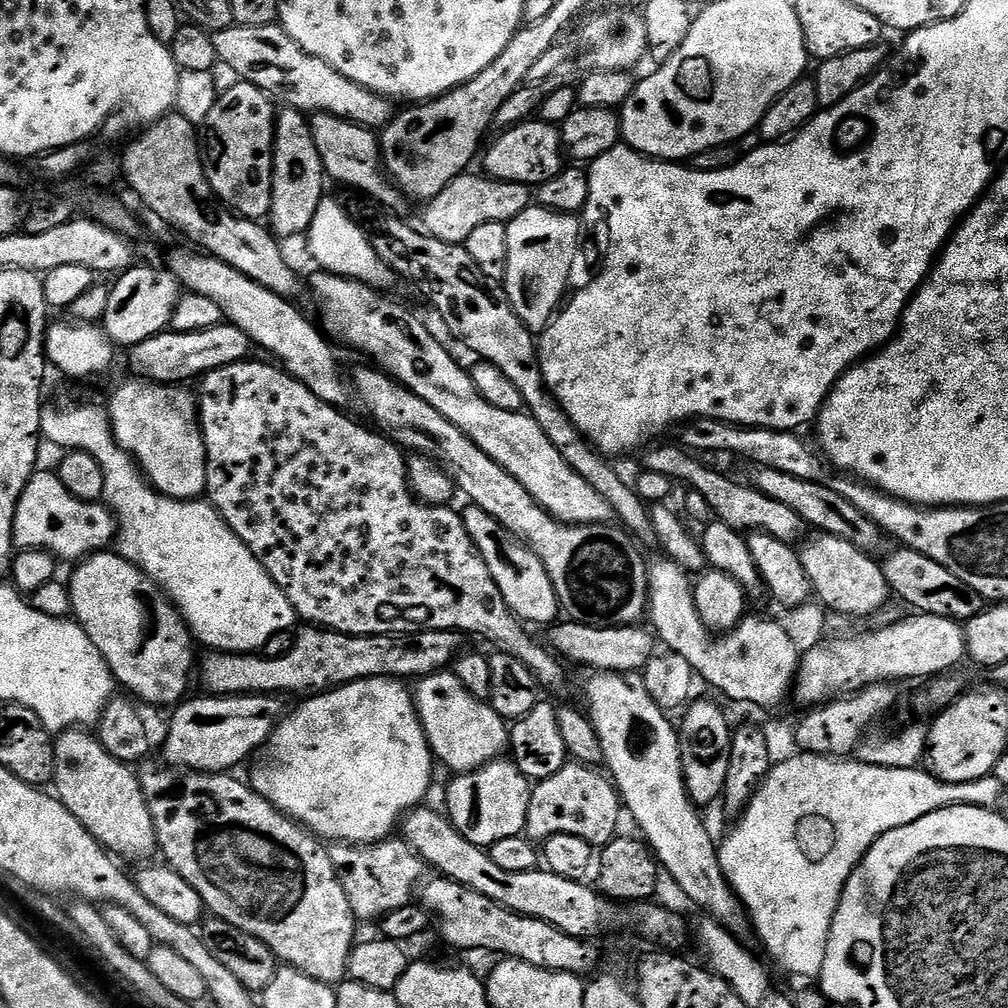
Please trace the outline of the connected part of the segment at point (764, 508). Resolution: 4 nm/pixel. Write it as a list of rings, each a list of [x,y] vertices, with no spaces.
[[[664,444],[661,448],[649,447],[643,453],[643,455],[645,454],[643,471],[666,475],[671,481],[687,486],[693,493],[696,491],[708,503],[709,510],[713,512],[711,515],[736,532],[745,534],[765,532],[790,545],[795,545],[805,535],[804,520],[798,518],[798,514],[794,514],[794,510],[790,510],[790,506],[782,506],[782,502],[774,502],[769,496],[752,487],[751,483],[739,484],[738,481],[723,476],[718,469],[707,468],[700,461],[703,459],[697,458],[685,451],[683,447],[673,444]]]

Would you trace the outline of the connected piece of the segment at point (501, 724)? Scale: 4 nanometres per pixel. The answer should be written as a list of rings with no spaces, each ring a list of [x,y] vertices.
[[[455,671],[432,672],[419,677],[411,689],[412,702],[424,727],[433,757],[453,773],[473,772],[509,751],[510,728],[504,717],[492,709],[491,703],[474,698],[458,682]]]

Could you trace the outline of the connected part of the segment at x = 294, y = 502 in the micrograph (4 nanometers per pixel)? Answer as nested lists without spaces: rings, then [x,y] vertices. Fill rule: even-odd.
[[[241,362],[216,368],[208,372],[199,381],[198,419],[200,429],[204,431],[204,445],[208,451],[208,486],[207,499],[221,518],[230,526],[230,530],[258,558],[266,574],[286,594],[301,621],[324,630],[343,632],[346,636],[399,636],[410,632],[459,632],[472,636],[481,636],[489,640],[499,651],[510,654],[530,670],[541,689],[549,688],[552,692],[560,692],[564,688],[565,665],[547,647],[540,648],[536,640],[528,637],[529,629],[522,626],[515,614],[508,611],[506,602],[494,582],[490,578],[490,570],[486,570],[486,562],[478,554],[470,534],[466,534],[463,515],[455,512],[452,506],[421,504],[415,499],[408,487],[408,466],[406,456],[387,436],[371,427],[363,428],[355,424],[348,416],[343,416],[339,407],[322,402],[302,382],[288,375],[283,368],[268,364],[252,364]]]

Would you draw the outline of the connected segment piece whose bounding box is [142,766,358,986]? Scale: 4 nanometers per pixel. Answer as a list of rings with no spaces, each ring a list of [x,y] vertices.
[[[171,766],[161,767],[161,772],[143,773],[142,783],[144,786],[144,797],[148,799],[148,809],[154,822],[156,831],[156,842],[159,851],[164,851],[163,859],[169,868],[173,868],[179,876],[186,878],[190,886],[202,898],[205,909],[215,919],[225,920],[238,930],[246,930],[246,934],[254,934],[276,955],[277,961],[283,962],[289,968],[296,968],[299,972],[305,972],[310,978],[314,978],[323,984],[339,985],[348,976],[348,959],[354,945],[357,943],[356,927],[358,921],[352,913],[350,902],[347,900],[346,892],[336,880],[334,866],[331,865],[329,849],[313,833],[309,832],[303,824],[296,823],[290,816],[279,812],[275,806],[266,798],[262,798],[254,789],[251,783],[235,780],[232,774],[213,774],[211,772],[190,772],[177,770]]]

